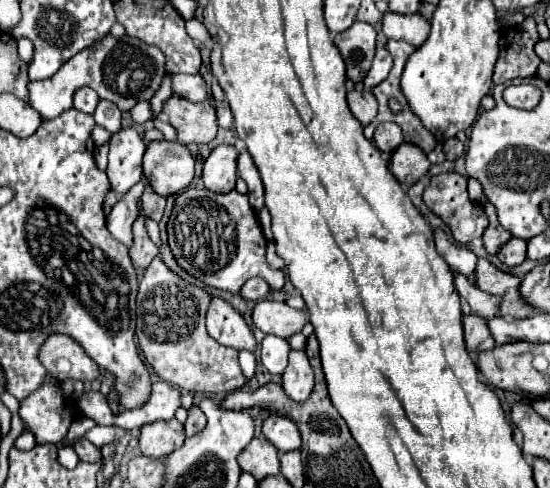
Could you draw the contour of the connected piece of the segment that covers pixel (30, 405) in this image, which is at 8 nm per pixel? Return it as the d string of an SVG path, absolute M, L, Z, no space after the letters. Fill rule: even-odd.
M51 375L45 377L45 385L21 401L19 417L25 431L35 435L37 445L61 443L67 437L69 425L77 417L75 403L65 399L61 383Z

